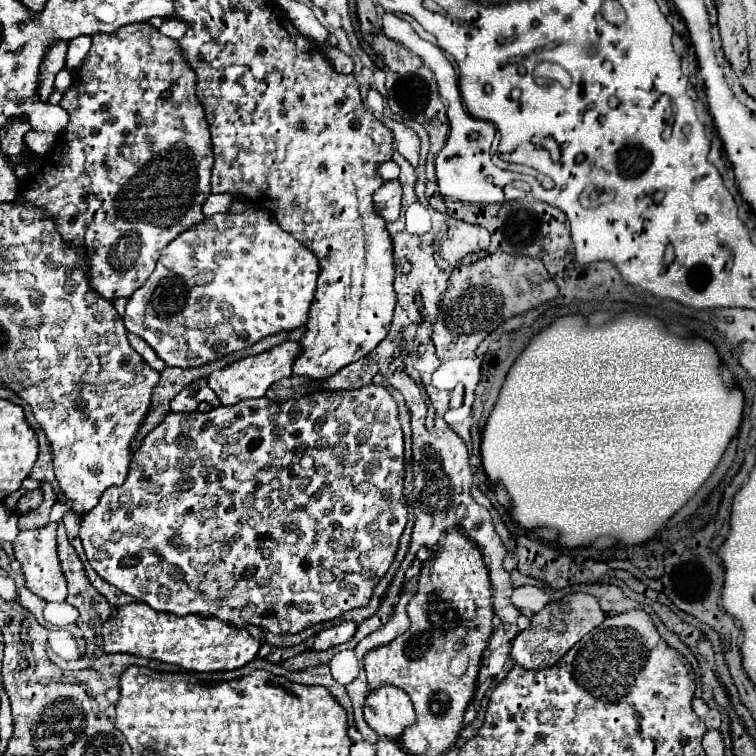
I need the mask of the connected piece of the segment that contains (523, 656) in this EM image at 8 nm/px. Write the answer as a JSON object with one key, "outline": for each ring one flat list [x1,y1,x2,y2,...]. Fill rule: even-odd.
{"outline":[[574,592,574,594,564,596,560,602,546,604,540,612,536,612,530,618,530,626,518,632,516,638,512,640,512,646,510,646,512,664,518,664,528,670,548,668,556,664,556,660,560,660,564,652,568,652,568,648,572,648,582,636,586,636,590,630,600,626,602,620,604,620,604,612,600,612,598,600,582,592]]}

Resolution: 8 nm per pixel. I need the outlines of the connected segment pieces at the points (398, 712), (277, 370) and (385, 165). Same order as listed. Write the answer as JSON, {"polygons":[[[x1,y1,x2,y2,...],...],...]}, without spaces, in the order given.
{"polygons":[[[394,684,370,690,364,702,364,720,376,734,398,738,408,724,416,720,410,696]],[[284,340,282,344,278,344,266,352,260,352,260,354,248,356,248,358,240,358,236,362,212,372,208,376,208,386,218,394,222,404,236,404,238,400,244,400,244,398,260,398,266,394,266,390,274,382,292,376,292,364,300,356,300,352,302,352,300,342]],[[388,160,388,162,382,162,382,164,378,166,378,174,380,174,384,180,394,180,394,178,398,178,400,168,394,166,392,160]]]}

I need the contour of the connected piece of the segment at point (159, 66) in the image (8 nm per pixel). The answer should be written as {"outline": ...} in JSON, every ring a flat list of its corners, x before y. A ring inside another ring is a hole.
{"outline":[[148,22,128,24,124,28,118,28,112,34,92,36,92,48,90,48,84,64,80,66,80,70,76,70,72,74,72,86,68,88,68,92,64,92,60,106,70,116,68,128,60,136,60,142,52,148,52,152,48,152,44,156,38,174,32,176,30,180,26,180,26,184,22,184,18,200,28,200,38,208,46,208,48,216,52,216,54,220,58,216,56,222,58,222,58,232,62,234,62,238,70,244,84,244,88,248,90,284,100,296,104,296,106,300,130,298,134,294,134,290,140,288,146,282,146,278,154,272,160,252,178,234,182,234,184,230,188,230,190,226,194,226,206,218,202,212,202,204,210,196,210,172,212,172,214,158,212,158,210,128,204,118,204,104,200,100,196,100,196,74,192,72,192,68,188,68,188,64,184,64,184,56,180,56,178,40,164,36,158,28,154,28]]}

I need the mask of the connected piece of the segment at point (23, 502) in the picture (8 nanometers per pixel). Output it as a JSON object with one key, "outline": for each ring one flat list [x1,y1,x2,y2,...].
{"outline":[[40,488,28,490,18,502,18,514,24,514,24,512,30,512,30,510,38,508,40,502,42,502,42,490]]}

